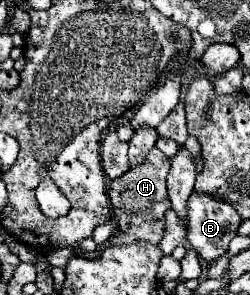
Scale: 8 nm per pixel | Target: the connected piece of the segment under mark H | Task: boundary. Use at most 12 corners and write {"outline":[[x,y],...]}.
{"outline":[[152,149],[112,179],[108,197],[120,235],[110,243],[164,235],[170,159]]}

